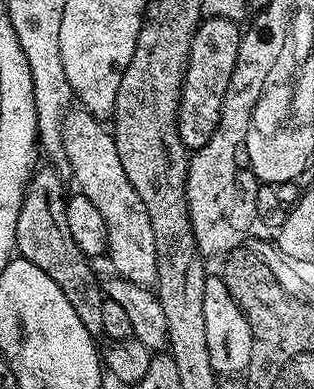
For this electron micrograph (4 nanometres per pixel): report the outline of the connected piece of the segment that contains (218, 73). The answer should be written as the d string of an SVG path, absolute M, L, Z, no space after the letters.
M205 18L196 28L188 57L188 70L184 74L184 90L180 94L180 135L189 151L202 149L215 129L222 112L222 96L230 84L234 64L238 60L241 27L235 21Z

